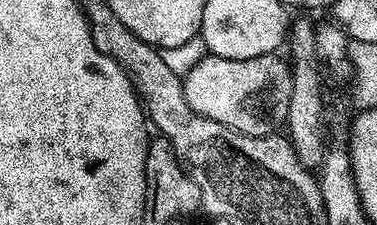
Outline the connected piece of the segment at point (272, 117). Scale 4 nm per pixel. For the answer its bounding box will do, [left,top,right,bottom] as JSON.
[182,54,293,136]

